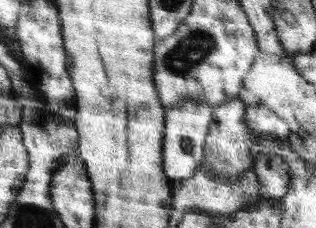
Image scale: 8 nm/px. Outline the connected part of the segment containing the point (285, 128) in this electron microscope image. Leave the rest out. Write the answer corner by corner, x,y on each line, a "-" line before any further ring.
265,104
246,107
246,123
251,132
263,138
283,141
290,134
290,126
286,120

